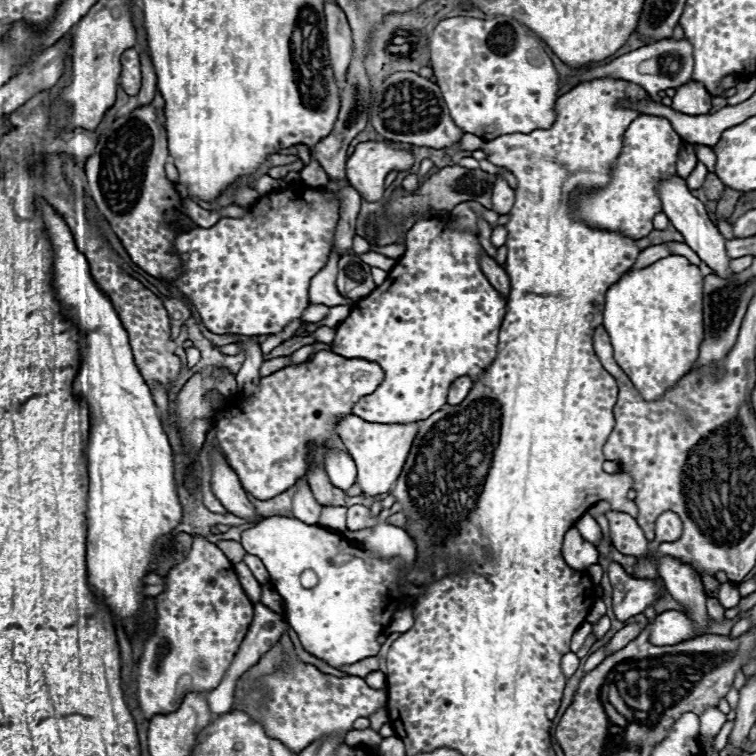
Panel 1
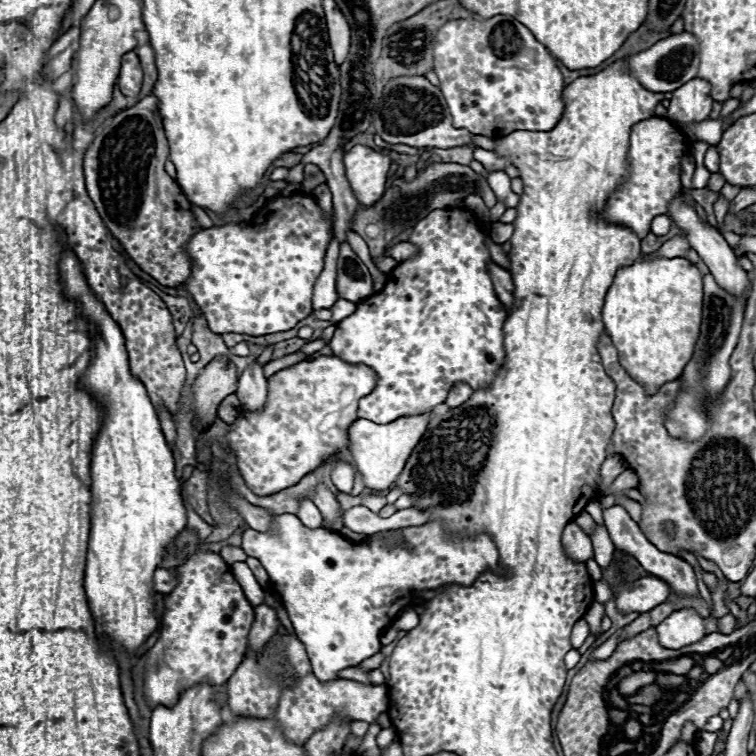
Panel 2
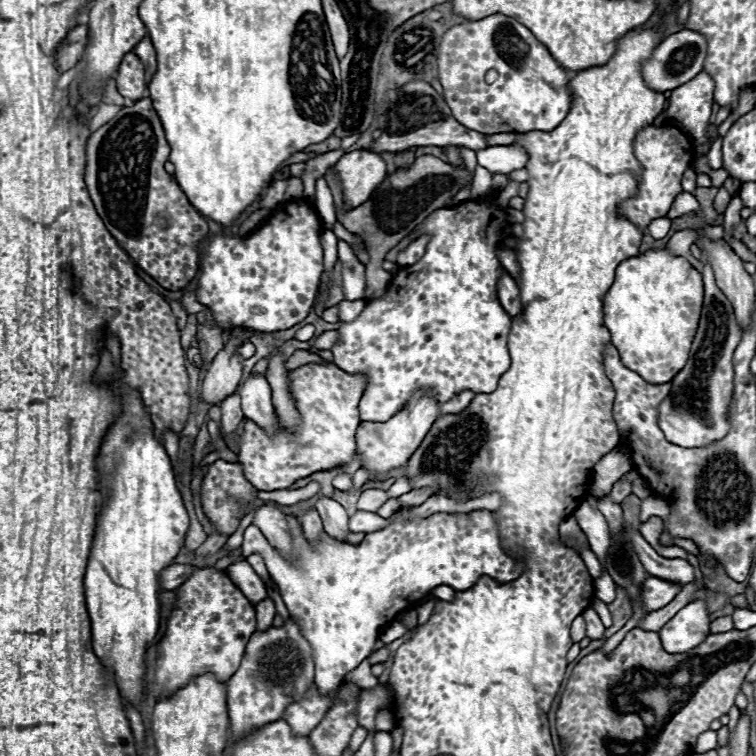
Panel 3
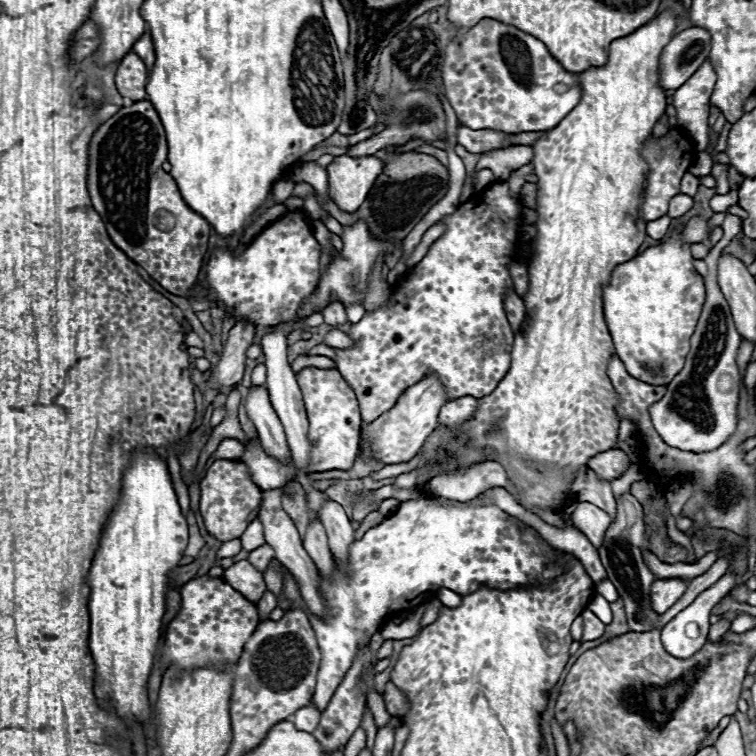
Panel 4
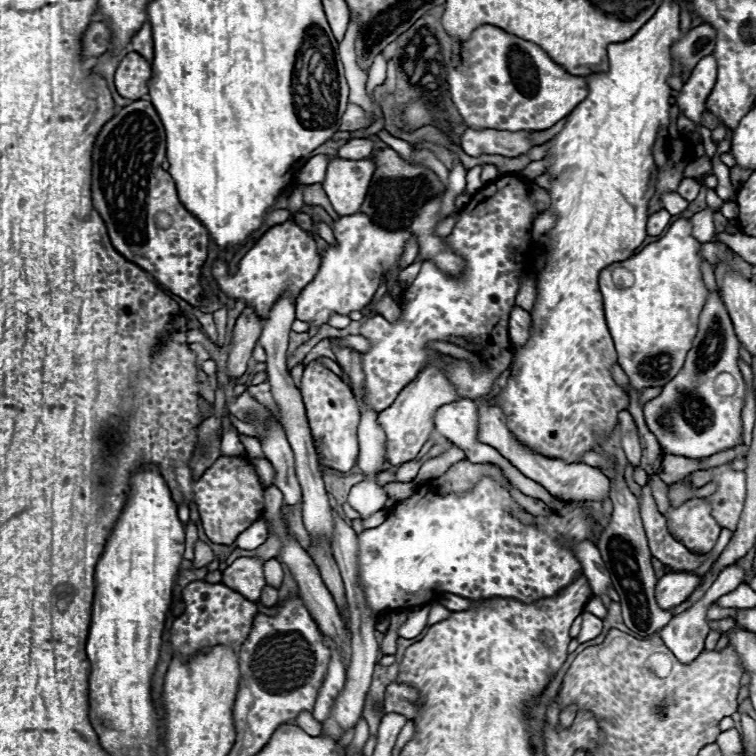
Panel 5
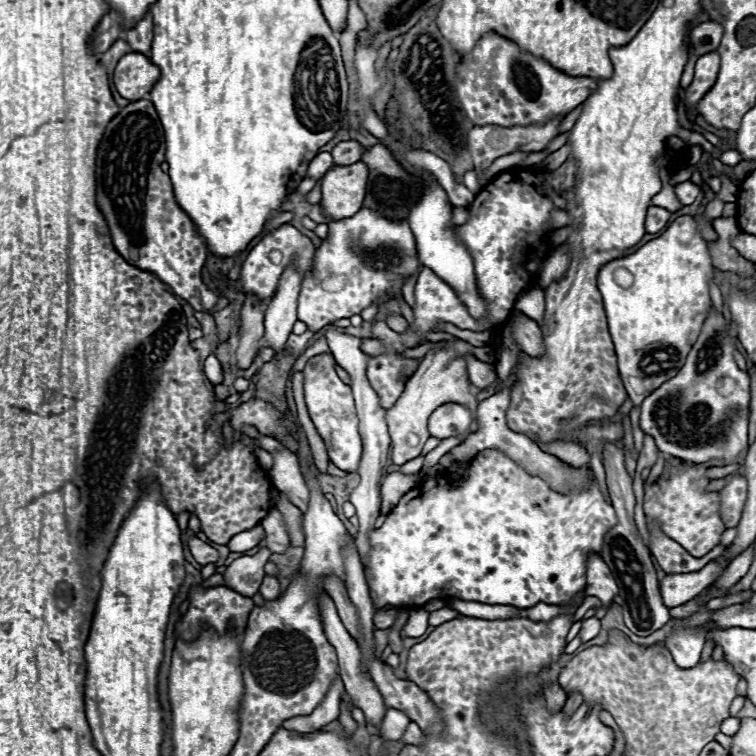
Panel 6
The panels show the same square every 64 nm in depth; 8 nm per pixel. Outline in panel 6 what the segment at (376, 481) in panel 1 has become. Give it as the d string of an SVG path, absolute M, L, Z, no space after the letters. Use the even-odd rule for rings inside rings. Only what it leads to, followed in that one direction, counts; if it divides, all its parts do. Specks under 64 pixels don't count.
M448 340L444 344L446 344L444 350L430 350L424 356L418 370L408 378L406 388L402 396L398 398L398 402L392 408L388 408L384 414L388 432L392 438L392 462L398 466L420 456L424 442L430 438L428 418L438 406L456 402L456 404L466 404L470 406L472 412L476 412L478 402L470 390L470 382L466 374L466 360L464 360L464 354L472 354L472 344L464 340L456 340L456 342Z

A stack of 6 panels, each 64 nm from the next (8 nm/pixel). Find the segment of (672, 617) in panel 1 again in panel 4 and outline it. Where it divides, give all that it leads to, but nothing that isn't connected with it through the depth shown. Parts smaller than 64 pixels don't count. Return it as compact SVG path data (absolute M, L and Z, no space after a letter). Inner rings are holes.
M728 570L714 586L710 586L708 590L704 590L688 608L684 608L680 614L676 614L676 616L662 628L662 644L664 644L664 648L666 648L668 654L672 654L672 656L676 656L676 658L690 658L690 654L696 654L696 652L706 644L706 640L708 640L708 628L710 628L710 622L708 622L710 612L712 612L712 608L732 590L734 582L736 582L736 578L734 578L734 574L730 574L730 570Z

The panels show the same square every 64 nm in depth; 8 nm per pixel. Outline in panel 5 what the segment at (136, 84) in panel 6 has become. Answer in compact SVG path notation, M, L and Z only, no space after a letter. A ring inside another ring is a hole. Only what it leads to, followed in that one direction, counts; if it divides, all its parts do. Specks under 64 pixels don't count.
M130 52L120 62L114 82L120 96L130 100L140 100L148 94L148 80L152 78L150 64L136 52Z

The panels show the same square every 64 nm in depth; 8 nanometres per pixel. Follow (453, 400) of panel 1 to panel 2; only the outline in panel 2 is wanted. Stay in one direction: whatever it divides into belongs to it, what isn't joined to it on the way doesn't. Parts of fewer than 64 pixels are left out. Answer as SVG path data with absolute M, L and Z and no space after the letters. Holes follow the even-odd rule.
M458 382L458 384L454 384L454 388L450 390L446 404L448 404L450 408L460 406L462 402L466 402L466 398L470 398L470 394L472 394L472 388L470 388L468 384L464 384L464 382Z

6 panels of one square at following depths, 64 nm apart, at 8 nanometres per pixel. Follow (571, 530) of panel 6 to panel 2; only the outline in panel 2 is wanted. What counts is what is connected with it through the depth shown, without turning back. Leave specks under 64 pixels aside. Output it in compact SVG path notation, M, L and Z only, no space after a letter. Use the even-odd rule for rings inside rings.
M282 514L274 518L272 528L266 532L258 530L244 530L242 534L242 550L248 556L254 556L262 562L262 566L268 570L270 580L276 588L276 592L282 598L282 604L288 612L288 618L296 630L298 640L306 646L308 658L312 662L312 670L318 676L318 680L328 682L338 678L338 672L350 666L358 666L362 660L374 656L380 652L380 636L384 628L392 624L396 614L410 604L414 592L432 590L442 584L462 584L468 586L482 574L484 570L498 570L498 550L490 536L480 534L476 538L464 538L464 540L448 540L444 538L444 528L438 522L430 522L424 526L410 526L398 530L410 550L404 548L386 548L382 542L362 542L362 544L350 544L344 540L338 532L332 532L328 528L310 530L302 526L302 522L294 514ZM306 576L312 578L310 584L306 584Z

